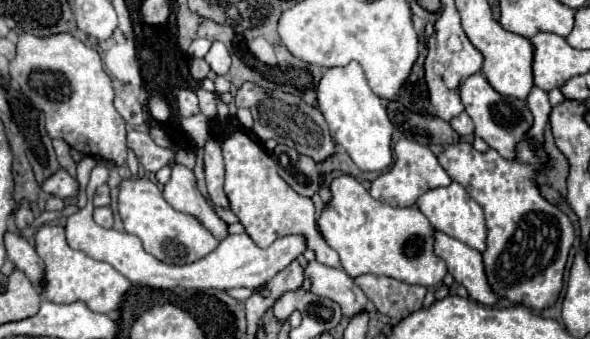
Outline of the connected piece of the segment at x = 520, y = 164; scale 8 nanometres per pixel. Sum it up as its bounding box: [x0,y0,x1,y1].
[438,86,574,310]

